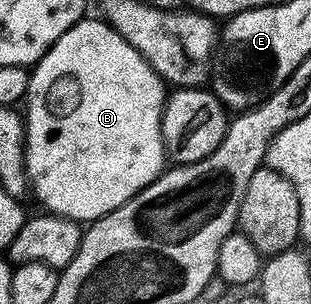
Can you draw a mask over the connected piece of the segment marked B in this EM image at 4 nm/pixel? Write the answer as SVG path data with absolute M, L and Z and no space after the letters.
M99 18L79 20L70 30L66 30L66 34L62 34L62 38L58 38L58 42L52 44L43 58L36 61L28 77L28 95L26 97L26 105L28 104L28 112L26 111L26 163L33 191L38 192L41 202L48 207L45 209L49 213L67 216L69 220L77 222L91 222L97 220L99 216L105 216L110 210L122 206L122 202L134 198L134 194L138 194L160 177L161 172L166 168L164 135L160 129L160 124L164 120L166 103L164 88L166 89L165 81L161 80L158 73L144 61L142 54L138 54L138 50L134 50L134 46L130 46L130 42L126 42L126 38L122 38L122 34L115 32L109 24Z

